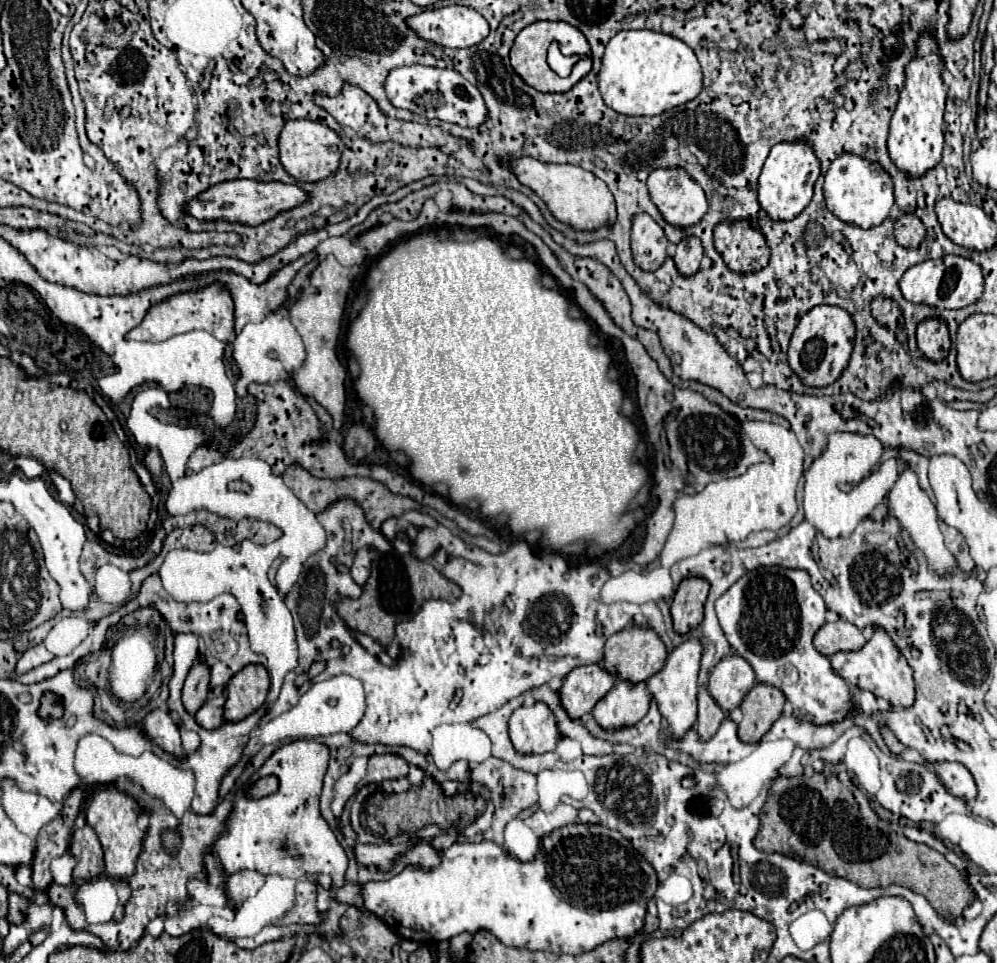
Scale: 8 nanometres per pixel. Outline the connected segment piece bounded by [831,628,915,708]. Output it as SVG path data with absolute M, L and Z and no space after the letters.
M875 628L873 638L857 652L837 652L831 656L831 668L837 676L841 676L847 684L859 686L861 690L871 692L875 698L887 700L891 706L909 708L915 702L915 684L913 684L913 670L909 668L907 660L899 652L899 648L889 640L883 628Z

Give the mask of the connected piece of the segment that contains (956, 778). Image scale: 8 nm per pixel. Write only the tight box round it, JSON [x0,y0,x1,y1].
[923,762,977,802]

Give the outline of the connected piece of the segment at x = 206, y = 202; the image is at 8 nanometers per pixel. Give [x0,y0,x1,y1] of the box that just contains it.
[185,180,305,226]

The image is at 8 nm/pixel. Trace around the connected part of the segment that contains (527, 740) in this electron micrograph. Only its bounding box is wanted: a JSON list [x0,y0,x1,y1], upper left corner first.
[509,702,561,754]

